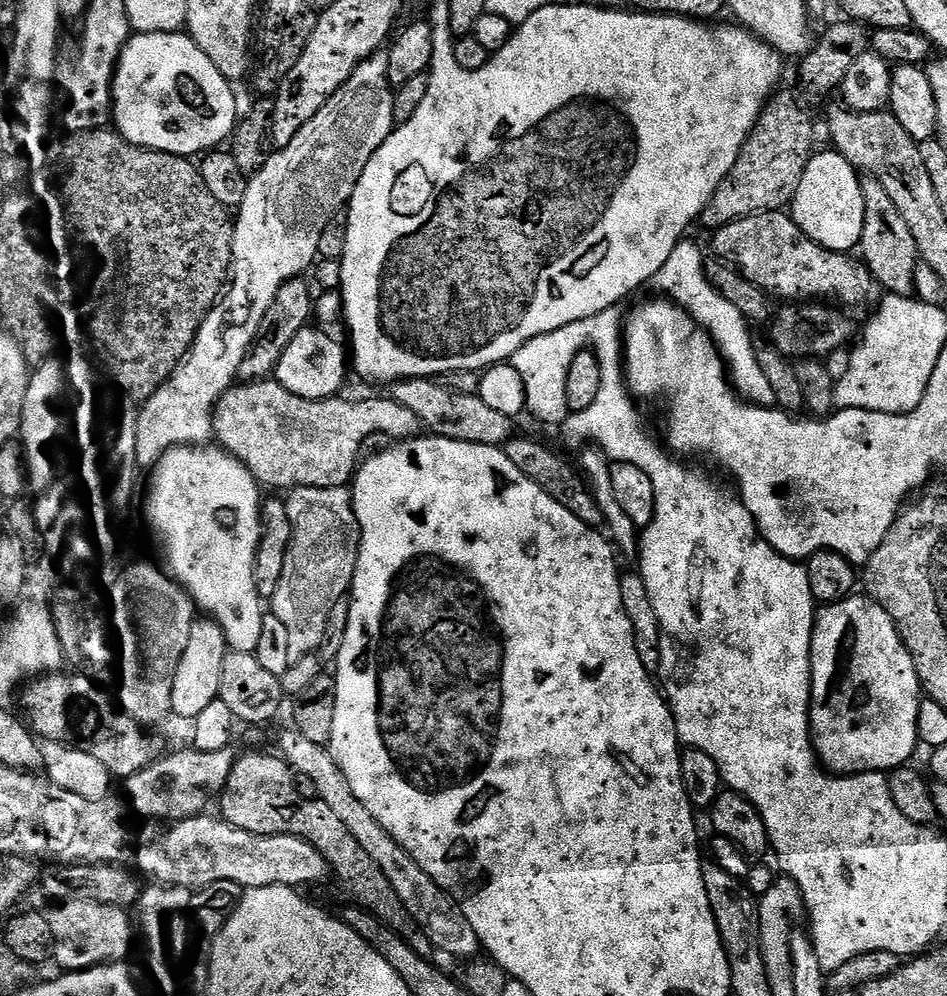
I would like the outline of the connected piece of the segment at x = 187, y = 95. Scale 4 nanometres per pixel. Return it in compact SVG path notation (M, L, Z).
M183 31L141 32L129 39L116 63L116 77L112 79L112 111L115 131L130 143L155 152L189 158L219 149L223 145L220 143L223 140L225 143L236 131L238 123L230 81L218 74L218 66L214 66L191 36Z

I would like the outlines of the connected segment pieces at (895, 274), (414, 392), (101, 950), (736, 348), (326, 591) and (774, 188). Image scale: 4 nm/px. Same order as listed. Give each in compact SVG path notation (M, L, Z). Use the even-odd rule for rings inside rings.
M865 175L861 179L862 198L864 199L864 225L862 238L858 245L862 262L868 268L873 281L885 289L885 293L894 296L912 296L914 270L918 263L918 253L914 234L910 234L910 226L906 226L902 214L898 214L898 206L886 194L882 184L874 177Z
M432 378L398 380L391 385L390 398L398 402L398 406L406 406L406 410L410 410L410 414L414 414L414 418L418 418L421 425L434 436L495 448L507 444L514 436L514 420L486 406L480 395L452 392L443 383Z
M70 900L66 904L57 904L47 913L48 921L50 922L50 931L54 933L56 939L56 955L54 957L55 963L60 963L65 973L83 972L86 968L96 968L99 964L119 964L127 961L129 958L128 951L131 950L132 944L134 948L134 920L125 909L118 906L102 906L98 902L86 902L85 900Z
M689 238L681 239L678 246L674 246L674 254L666 258L662 270L655 278L655 283L665 297L679 308L683 308L693 321L703 331L708 333L713 344L720 349L727 371L730 373L731 383L741 400L759 404L761 408L770 408L776 404L774 390L768 388L766 374L762 374L762 366L758 362L757 345L752 345L750 323L733 303L728 302L714 288L709 280L709 273L704 264L704 252Z
M347 487L294 488L287 493L286 503L292 537L286 550L286 566L282 569L278 590L274 590L270 601L270 612L285 624L290 633L290 658L296 661L312 653L319 653L322 634L326 631L326 622L334 605L338 603L338 598L349 595L360 553L360 527L354 514L352 493Z
M777 91L768 97L768 103L760 111L728 179L720 183L712 201L704 209L702 224L715 230L744 216L785 211L795 198L796 187L813 155L812 120L807 110L796 101L794 93Z

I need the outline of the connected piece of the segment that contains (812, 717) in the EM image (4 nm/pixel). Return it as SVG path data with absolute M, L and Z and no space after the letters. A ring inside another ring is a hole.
M853 594L847 600L837 604L823 605L817 611L816 625L812 631L812 706L808 710L808 722L812 730L812 746L817 757L829 773L838 776L857 776L863 772L882 772L888 774L893 769L903 768L918 749L918 710L922 699L920 679L914 670L914 662L908 653L908 647L902 642L890 614L882 610L864 594Z

